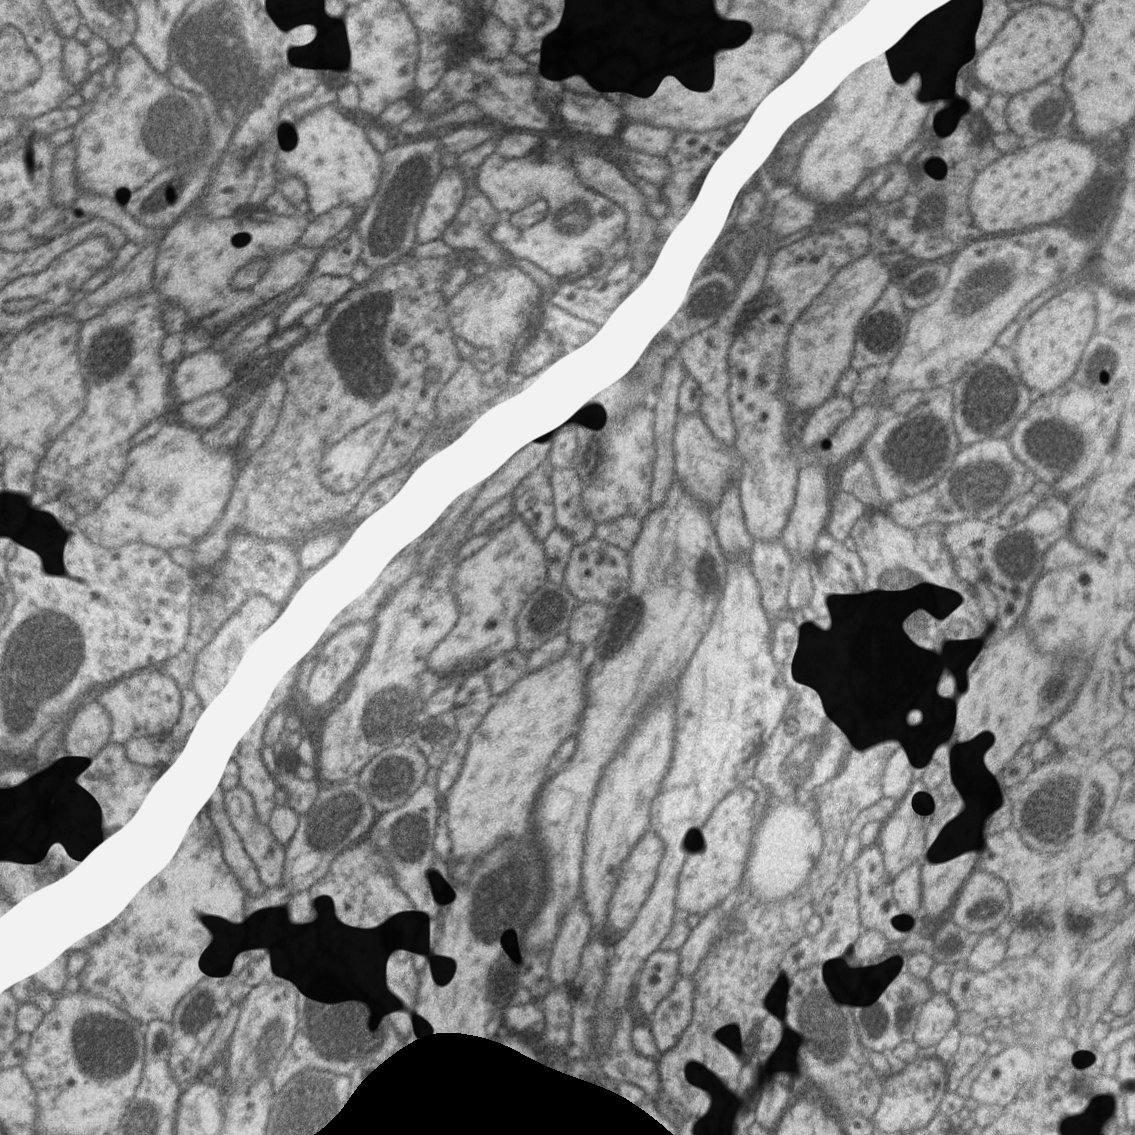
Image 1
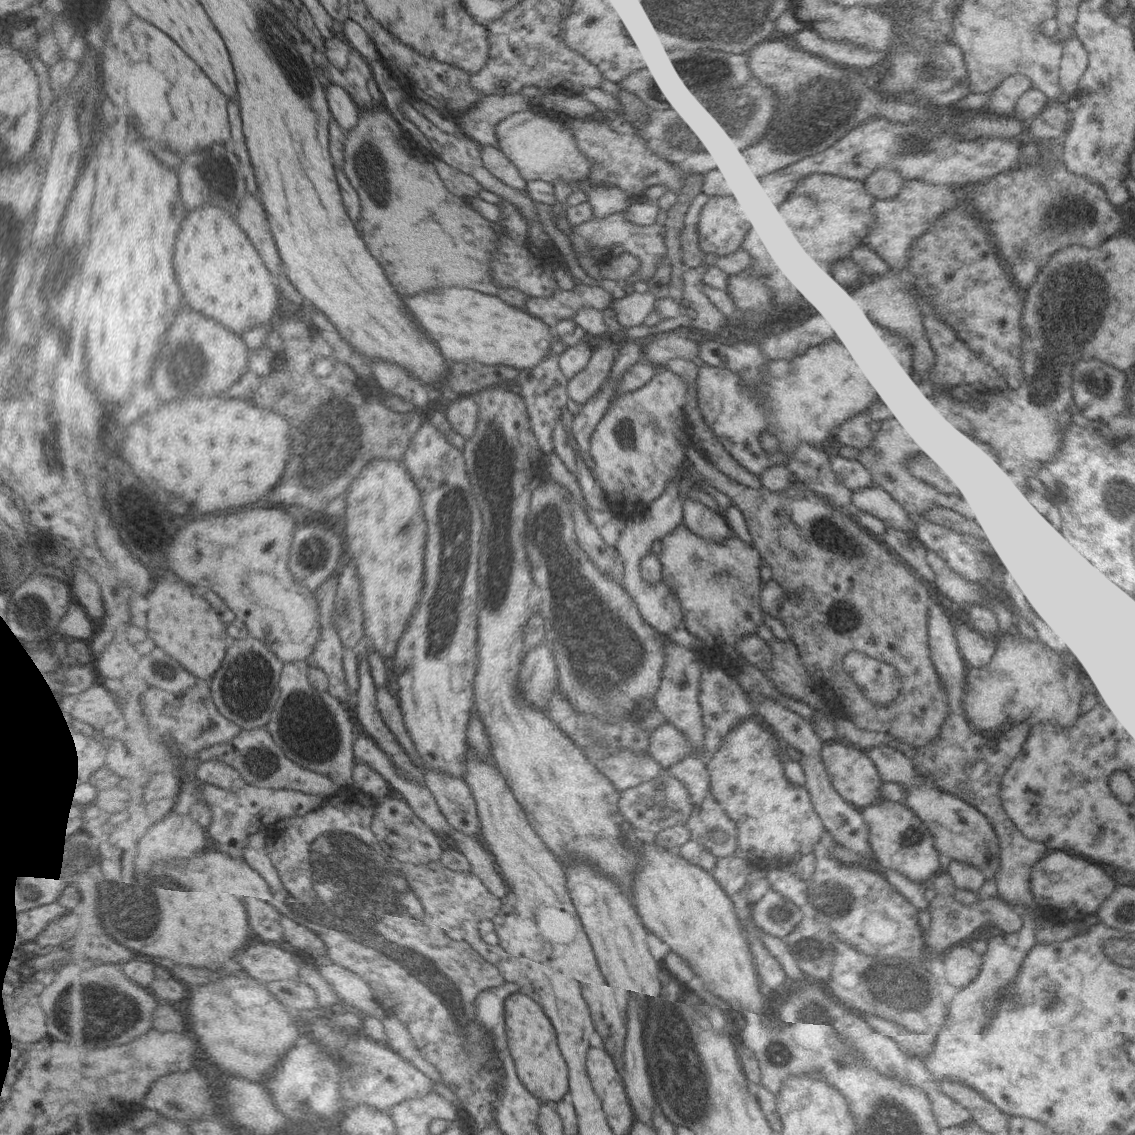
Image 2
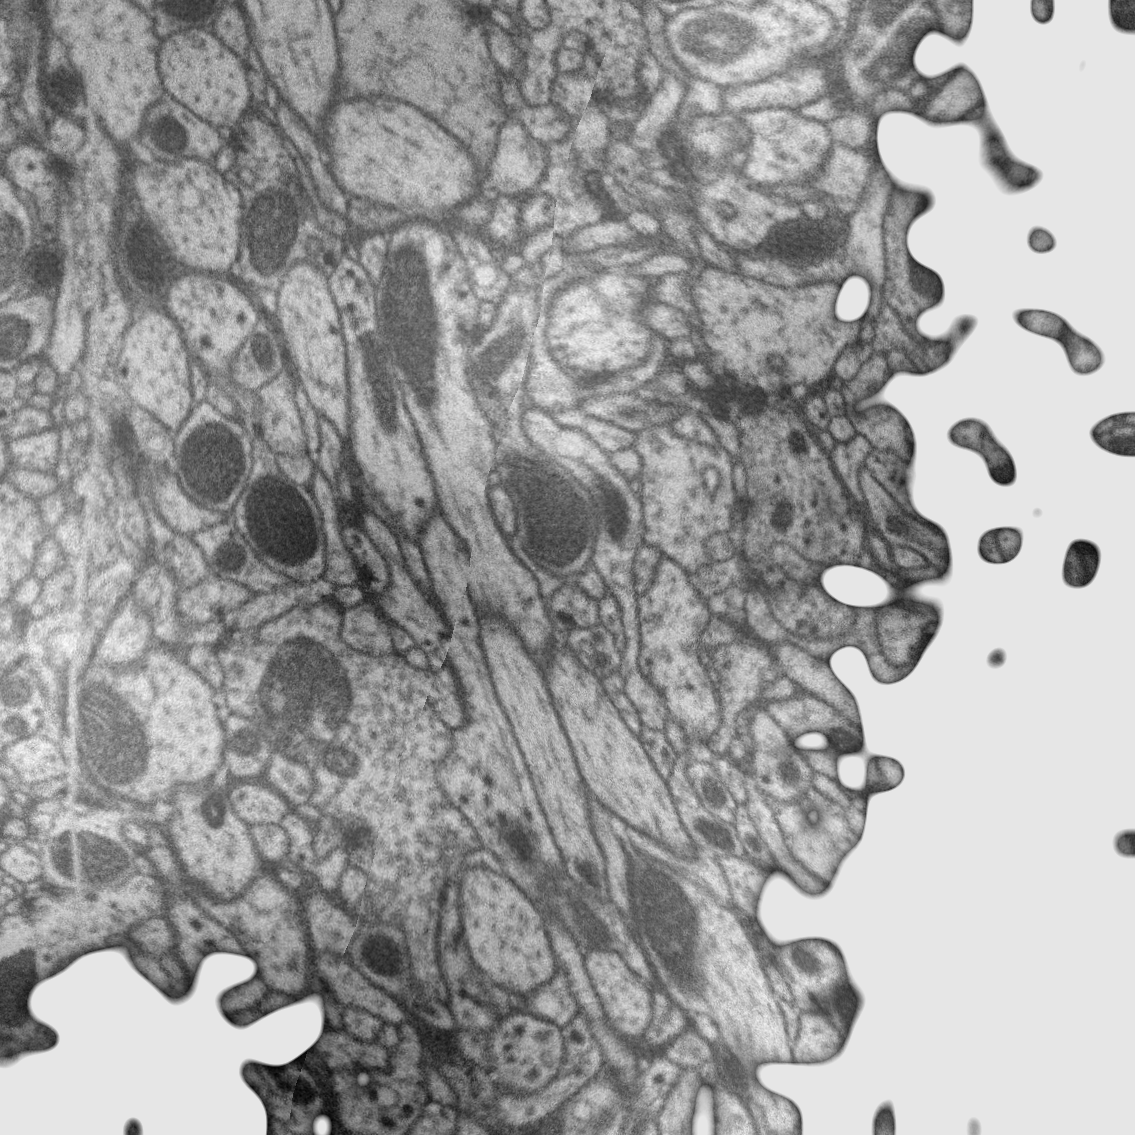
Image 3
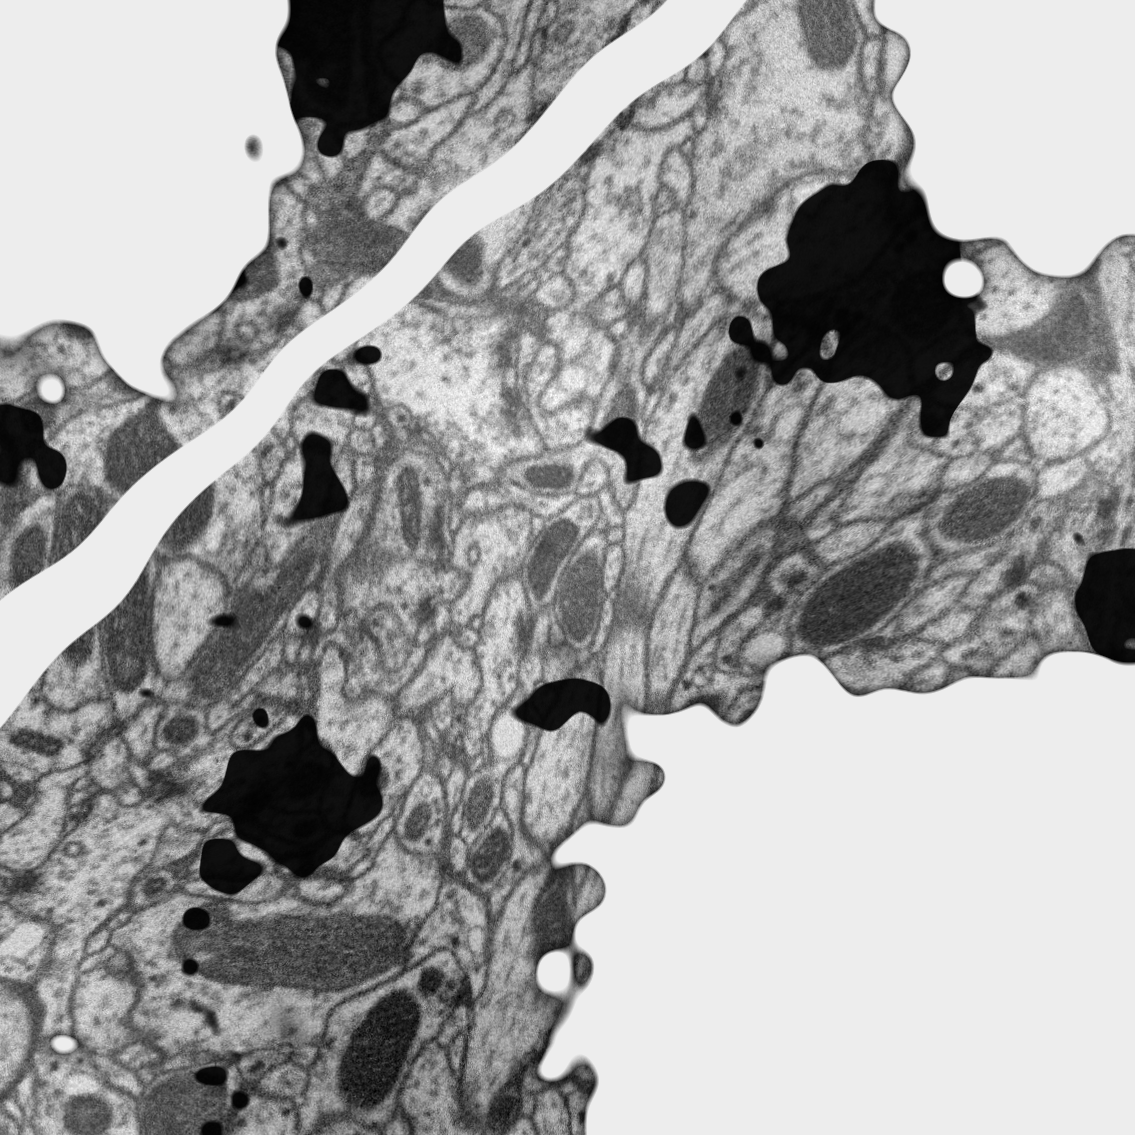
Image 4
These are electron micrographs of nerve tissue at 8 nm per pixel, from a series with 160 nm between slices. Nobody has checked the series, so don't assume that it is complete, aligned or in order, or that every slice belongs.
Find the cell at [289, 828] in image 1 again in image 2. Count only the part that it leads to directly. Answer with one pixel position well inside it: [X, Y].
[961, 966]

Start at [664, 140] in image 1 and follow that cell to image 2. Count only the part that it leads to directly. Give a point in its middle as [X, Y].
[575, 358]

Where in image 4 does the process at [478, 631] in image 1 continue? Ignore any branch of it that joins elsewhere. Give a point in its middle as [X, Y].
[506, 630]

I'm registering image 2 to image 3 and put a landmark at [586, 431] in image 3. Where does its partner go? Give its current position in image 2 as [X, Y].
[621, 552]

